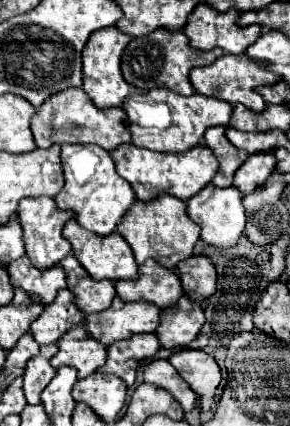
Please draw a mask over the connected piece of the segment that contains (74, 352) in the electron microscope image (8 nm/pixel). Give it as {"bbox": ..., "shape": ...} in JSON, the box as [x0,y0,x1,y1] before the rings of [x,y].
{"bbox":[51,321,107,381],"shape":[[[85,321],[71,329],[71,333],[65,333],[65,337],[61,337],[57,341],[57,355],[51,357],[51,365],[55,369],[69,365],[77,369],[77,381],[89,377],[91,373],[95,373],[101,365],[105,365],[105,353],[107,349],[103,345],[97,345],[97,341],[93,337],[87,337],[87,329],[85,329]]]}

